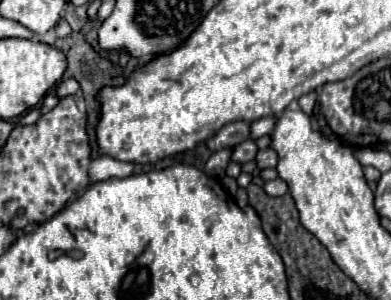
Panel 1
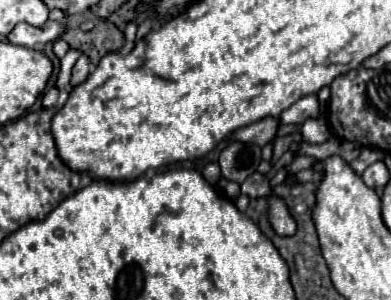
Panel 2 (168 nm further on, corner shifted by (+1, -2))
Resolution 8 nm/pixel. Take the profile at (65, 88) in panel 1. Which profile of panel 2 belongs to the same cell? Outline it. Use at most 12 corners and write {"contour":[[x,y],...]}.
{"contour":[[81,55],[73,67],[71,85],[83,83],[91,71],[87,55]]}

